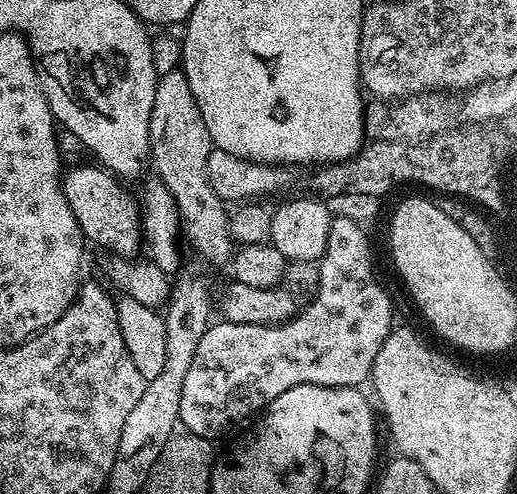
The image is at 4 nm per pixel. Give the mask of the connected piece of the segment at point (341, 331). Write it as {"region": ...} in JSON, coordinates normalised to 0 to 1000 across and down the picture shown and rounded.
{"region":[[[646,441],[640,470],[632,478],[629,514],[617,524],[613,538],[617,551],[613,601],[602,611],[588,613],[557,652],[542,652],[538,660],[511,660],[509,656],[455,656],[453,652],[420,648],[406,656],[400,672],[393,672],[393,688],[385,688],[385,704],[377,704],[377,729],[369,729],[369,745],[362,745],[362,761],[354,769],[354,802],[346,802],[342,844],[356,868],[369,872],[371,879],[387,887],[418,891],[433,870],[447,868],[456,854],[466,854],[472,846],[482,844],[487,848],[499,834],[511,832],[513,824],[522,822],[540,802],[547,802],[547,794],[555,794],[555,785],[578,785],[586,777],[698,785],[704,783],[704,773],[708,779],[716,771],[725,721],[733,721],[733,704],[741,704],[741,688],[749,688],[749,680],[764,666],[764,650],[760,652],[760,611],[752,605],[750,591],[721,565],[721,506],[714,500],[714,482],[706,476],[706,466],[708,460],[687,445]]]}

